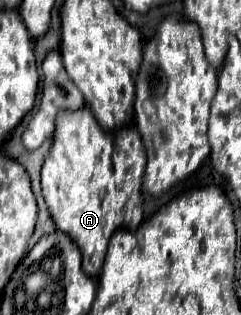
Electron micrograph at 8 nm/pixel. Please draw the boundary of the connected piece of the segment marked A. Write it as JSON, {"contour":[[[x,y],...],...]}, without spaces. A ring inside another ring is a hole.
{"contour":[[[83,107],[81,111],[65,111],[65,115],[57,119],[53,147],[41,171],[43,197],[47,203],[47,211],[53,217],[57,229],[69,235],[71,241],[79,247],[83,259],[83,271],[89,277],[97,277],[101,273],[105,253],[107,253],[107,243],[113,231],[117,227],[131,227],[131,231],[137,231],[137,227],[143,221],[141,181],[143,181],[145,163],[147,163],[147,155],[137,127],[123,127],[113,133],[107,133],[99,127],[89,107]]]}

